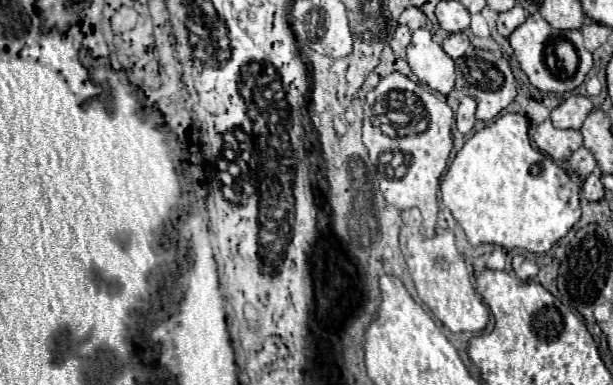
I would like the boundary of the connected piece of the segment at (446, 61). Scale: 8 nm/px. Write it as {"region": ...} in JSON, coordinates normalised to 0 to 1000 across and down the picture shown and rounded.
{"region":[[[697,75],[674,81],[670,117],[664,122],[664,164],[680,205],[706,236],[732,247],[742,231],[739,153],[706,106]]]}

